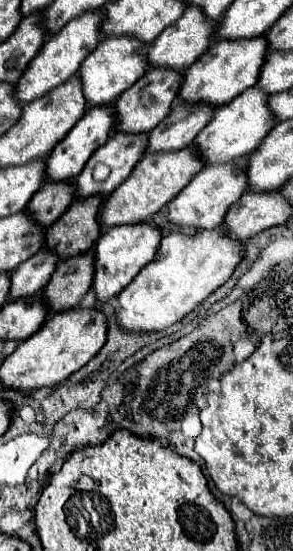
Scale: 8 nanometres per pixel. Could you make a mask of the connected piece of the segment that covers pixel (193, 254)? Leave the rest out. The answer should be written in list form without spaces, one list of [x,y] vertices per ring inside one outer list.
[[[222,224],[212,230],[198,230],[194,236],[172,232],[162,238],[160,250],[138,276],[120,292],[118,322],[128,332],[164,330],[192,312],[204,298],[222,286],[244,258],[244,240],[232,238]]]

